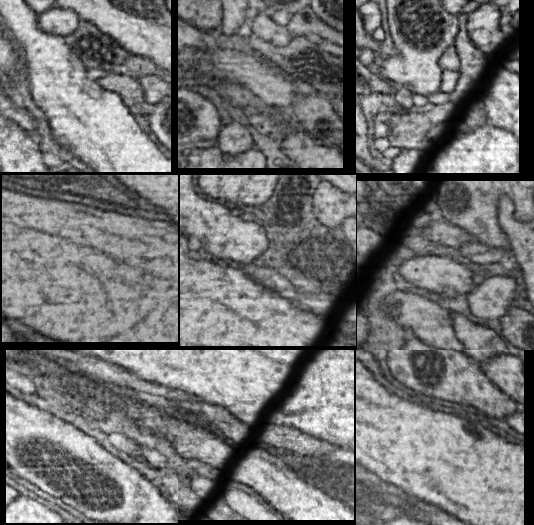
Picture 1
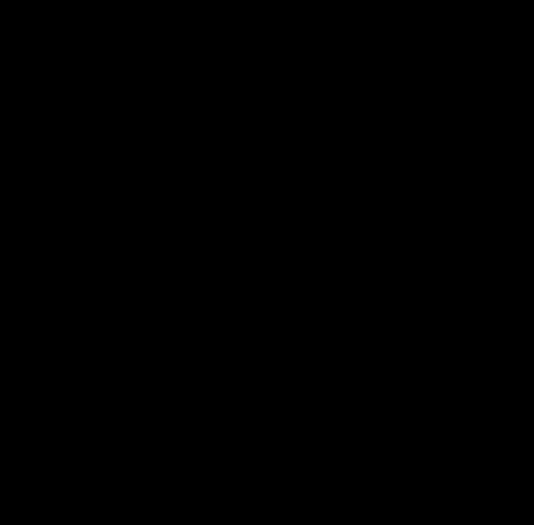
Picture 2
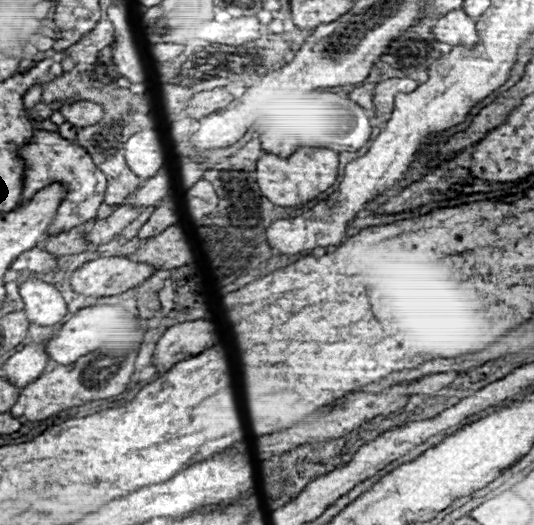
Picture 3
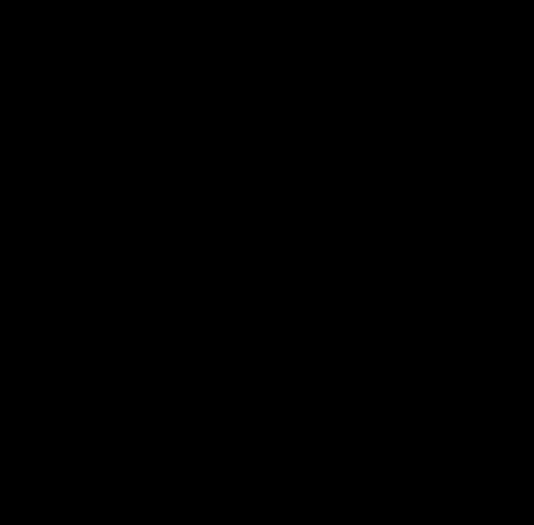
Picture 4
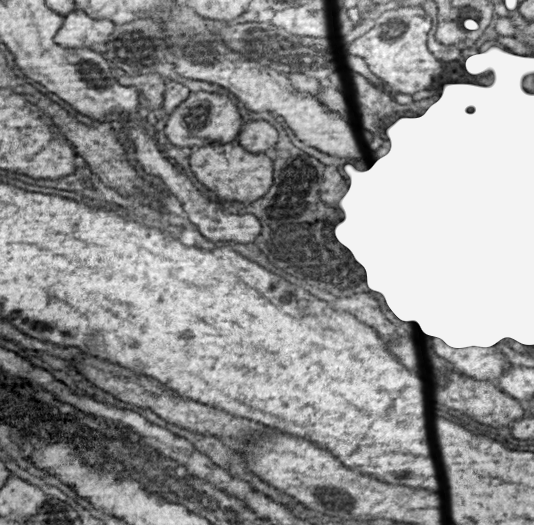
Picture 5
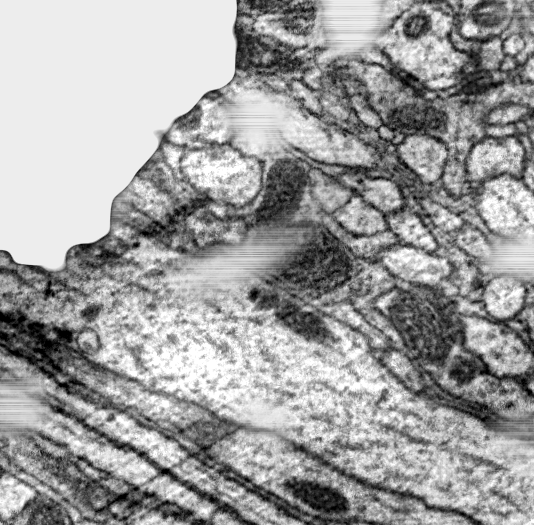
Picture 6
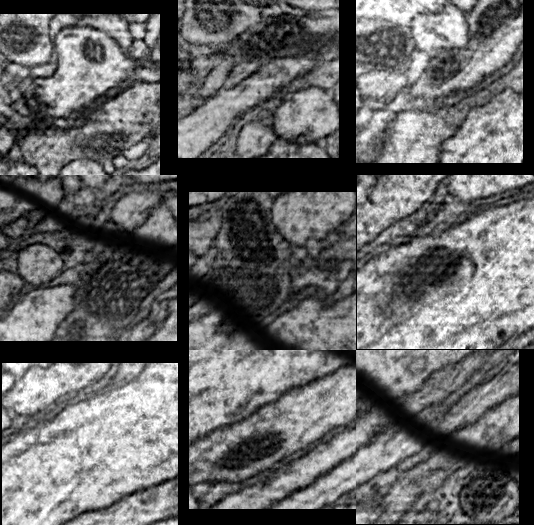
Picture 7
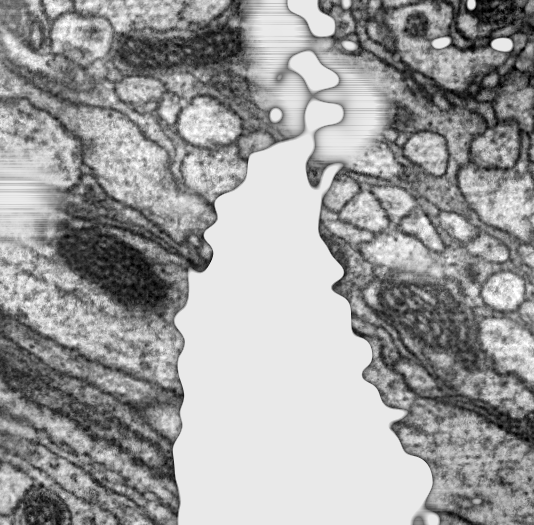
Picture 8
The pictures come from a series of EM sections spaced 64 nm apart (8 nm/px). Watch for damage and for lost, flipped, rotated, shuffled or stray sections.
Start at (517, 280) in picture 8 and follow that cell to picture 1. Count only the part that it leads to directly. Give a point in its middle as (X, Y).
(487, 302)

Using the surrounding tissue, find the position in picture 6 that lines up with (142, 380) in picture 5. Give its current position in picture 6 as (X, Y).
(130, 382)

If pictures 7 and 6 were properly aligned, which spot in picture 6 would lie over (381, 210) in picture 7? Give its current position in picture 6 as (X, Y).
(144, 195)

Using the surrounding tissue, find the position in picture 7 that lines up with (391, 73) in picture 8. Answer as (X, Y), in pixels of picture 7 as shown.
(118, 99)

